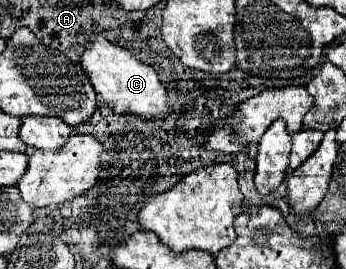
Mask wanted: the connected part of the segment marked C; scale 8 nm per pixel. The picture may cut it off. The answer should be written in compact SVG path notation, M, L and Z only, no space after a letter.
M95 34L91 40L91 46L87 46L81 56L81 66L85 68L95 92L103 98L103 102L113 106L113 110L119 114L131 112L145 120L163 118L171 112L171 106L167 102L167 90L149 64L137 60L129 50L113 46L101 34Z

